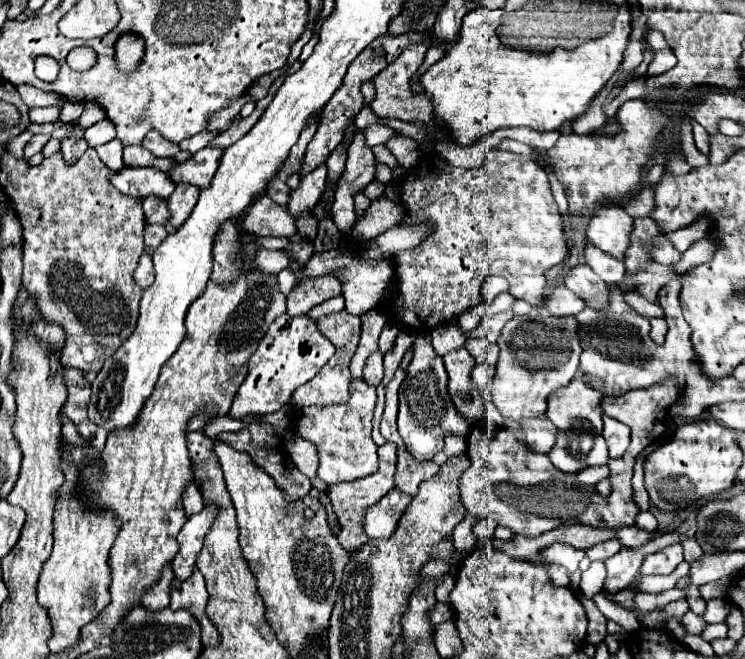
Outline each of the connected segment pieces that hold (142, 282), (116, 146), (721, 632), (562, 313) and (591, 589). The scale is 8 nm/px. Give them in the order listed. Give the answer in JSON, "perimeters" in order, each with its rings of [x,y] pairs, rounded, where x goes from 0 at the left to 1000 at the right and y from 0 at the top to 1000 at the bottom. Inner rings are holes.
{"perimeters":[[[[191,387],[188,390],[188,402],[185,402],[183,414],[180,414],[180,426],[191,439],[196,439],[196,436],[204,432],[204,426],[207,426],[207,405],[204,405],[204,390],[201,387]]],[[[150,211],[140,220],[132,220],[129,232],[134,235],[134,241],[140,244],[142,253],[148,253],[153,259],[164,256],[166,247],[164,247],[164,217],[161,217],[161,211]]],[[[961,945],[961,948],[950,948],[942,961],[942,967],[948,973],[958,973],[958,970],[969,970],[977,967],[977,948],[974,945]]],[[[749,432],[749,439],[744,439],[741,448],[736,448],[736,457],[733,457],[733,466],[741,478],[746,481],[760,481],[760,478],[773,478],[784,469],[784,457],[770,448],[762,436],[757,432]]],[[[795,851],[792,860],[781,869],[781,882],[779,882],[779,897],[787,906],[797,906],[800,900],[808,897],[813,882],[813,860],[811,851]]]]}

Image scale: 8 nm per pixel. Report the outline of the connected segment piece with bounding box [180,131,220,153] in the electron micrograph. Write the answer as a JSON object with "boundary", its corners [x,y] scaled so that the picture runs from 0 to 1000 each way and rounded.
{"boundary":[[[274,199],[274,202],[263,202],[263,208],[255,208],[255,211],[247,211],[244,217],[242,217],[242,226],[244,229],[255,229],[255,232],[263,232],[266,226],[274,226],[287,208],[293,208],[295,202],[279,202],[279,199]]]}

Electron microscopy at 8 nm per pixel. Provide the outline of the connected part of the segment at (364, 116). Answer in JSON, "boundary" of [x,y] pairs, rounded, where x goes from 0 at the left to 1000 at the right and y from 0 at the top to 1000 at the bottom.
{"boundary":[[[490,161],[477,178],[478,197],[490,196],[499,188],[510,187],[507,176],[497,165]]]}

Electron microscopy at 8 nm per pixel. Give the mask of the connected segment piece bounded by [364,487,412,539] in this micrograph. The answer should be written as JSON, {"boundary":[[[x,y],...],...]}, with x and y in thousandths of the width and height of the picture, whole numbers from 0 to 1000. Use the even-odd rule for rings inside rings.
{"boundary":[[[529,739],[505,766],[491,772],[489,809],[497,818],[521,818],[526,812],[526,806],[532,803],[532,794],[550,760],[553,760],[553,751],[537,748],[537,742]]]}

